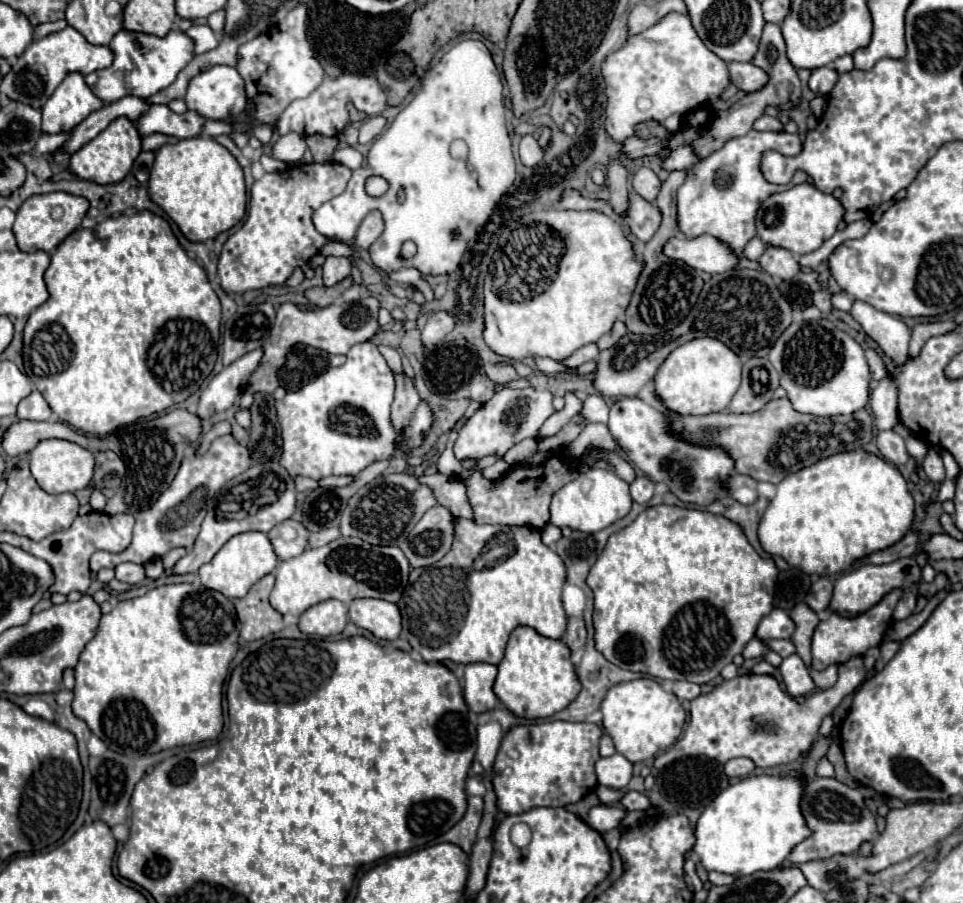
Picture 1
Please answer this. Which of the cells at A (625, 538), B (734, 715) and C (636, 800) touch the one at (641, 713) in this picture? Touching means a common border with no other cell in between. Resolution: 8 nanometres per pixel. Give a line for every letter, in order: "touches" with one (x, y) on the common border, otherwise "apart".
A: touches (656, 678)
B: touches (668, 748)
C: apart

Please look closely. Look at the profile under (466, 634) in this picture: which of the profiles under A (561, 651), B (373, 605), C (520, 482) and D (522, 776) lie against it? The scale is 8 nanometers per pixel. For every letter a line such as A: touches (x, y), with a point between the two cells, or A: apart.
A: touches (531, 628)
B: touches (400, 613)
C: touches (507, 525)
D: apart

